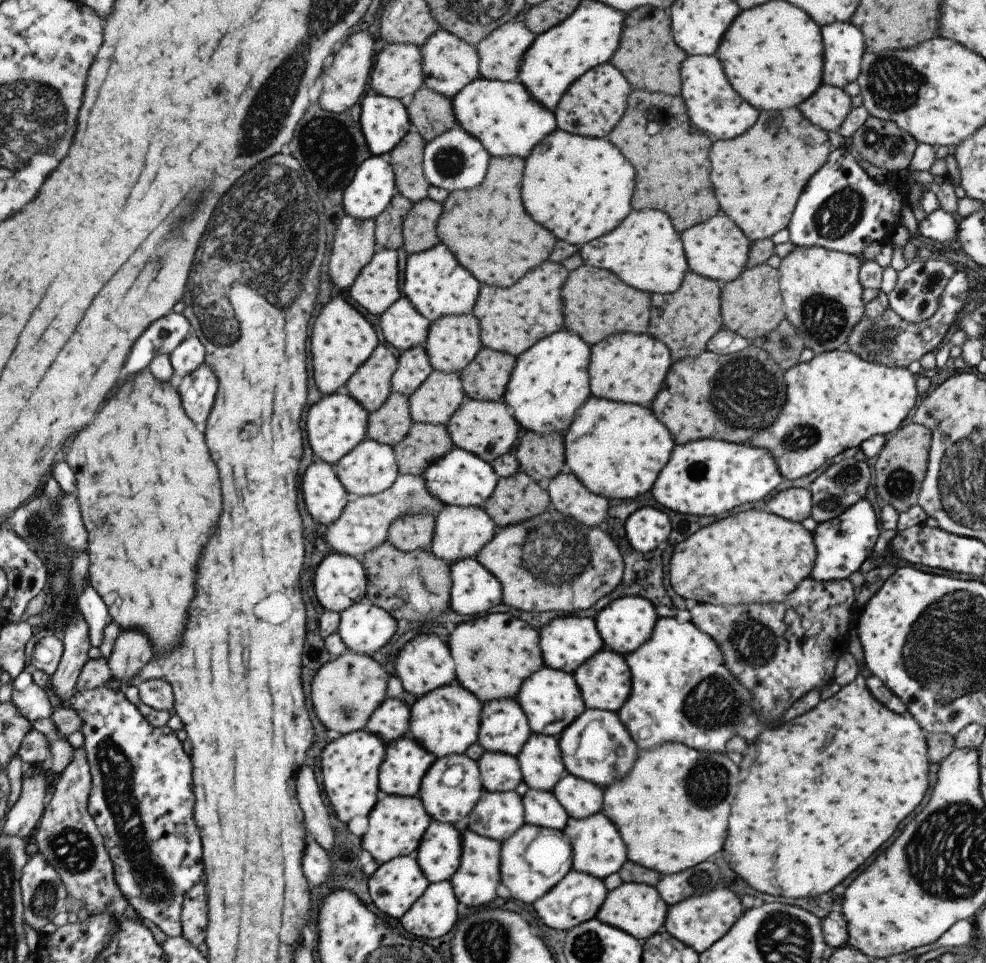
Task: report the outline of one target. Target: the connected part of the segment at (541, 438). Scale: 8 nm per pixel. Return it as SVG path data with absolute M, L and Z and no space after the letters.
M527 431L519 438L514 456L517 458L520 471L535 483L544 484L561 473L564 452L561 433L539 435Z

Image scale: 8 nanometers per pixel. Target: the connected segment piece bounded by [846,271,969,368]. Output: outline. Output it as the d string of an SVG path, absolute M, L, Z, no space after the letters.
M965 272L954 273L939 296L937 310L927 320L916 324L908 324L890 309L885 310L882 316L877 316L873 320L863 316L853 326L853 330L846 340L847 350L867 362L906 368L911 362L919 361L923 354L935 352L939 348L945 332L949 330L949 326L952 326L951 323L955 320L955 314L963 308L963 304L967 300L967 290L969 290L969 284L967 284Z

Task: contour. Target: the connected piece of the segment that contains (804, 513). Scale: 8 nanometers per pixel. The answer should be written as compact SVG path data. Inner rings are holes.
M787 488L777 492L767 502L763 502L763 510L775 514L784 520L801 523L811 514L811 494L803 488Z

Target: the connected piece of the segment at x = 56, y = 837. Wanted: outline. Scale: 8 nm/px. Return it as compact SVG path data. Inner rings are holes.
M83 746L75 747L71 764L63 774L54 778L52 788L52 800L34 838L38 849L63 878L69 892L67 911L78 913L85 908L88 913L99 914L109 910L115 918L121 918L130 903L118 886L113 860L98 824L91 816L92 771L87 750Z

